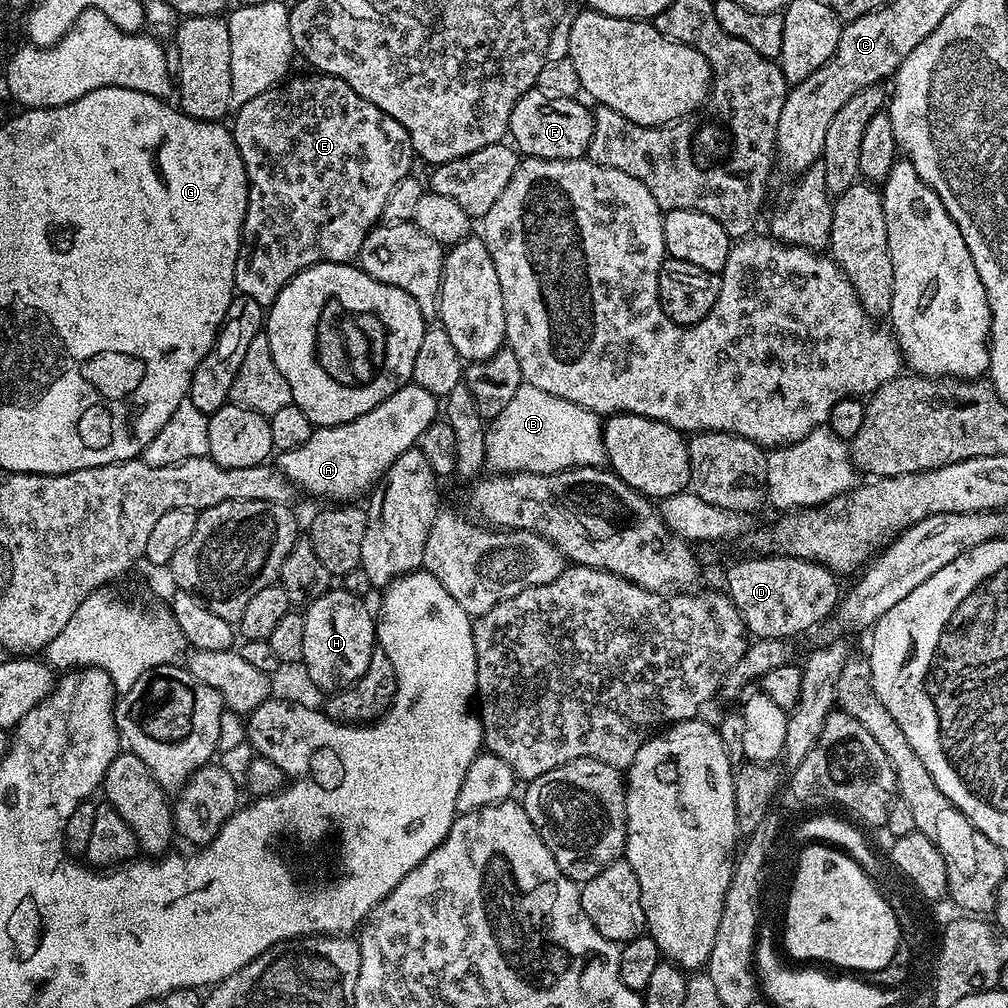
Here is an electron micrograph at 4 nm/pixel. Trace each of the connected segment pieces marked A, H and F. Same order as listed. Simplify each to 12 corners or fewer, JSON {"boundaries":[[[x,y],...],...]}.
{"boundaries":[[[409,382],[357,420],[279,453],[288,483],[363,497],[437,419]],[[329,590],[307,605],[313,689],[339,692],[378,646],[373,609]],[[534,87],[514,106],[511,143],[537,160],[579,160],[594,112]]]}

